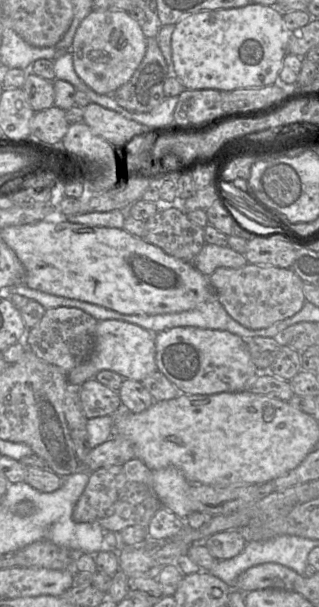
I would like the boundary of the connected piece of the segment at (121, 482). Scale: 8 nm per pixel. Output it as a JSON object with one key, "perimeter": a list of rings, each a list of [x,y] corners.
{"perimeter":[[[137,458],[123,464],[100,468],[89,473],[88,483],[74,506],[75,522],[96,522],[104,532],[119,533],[129,526],[147,527],[162,507],[153,488],[152,470]]]}

